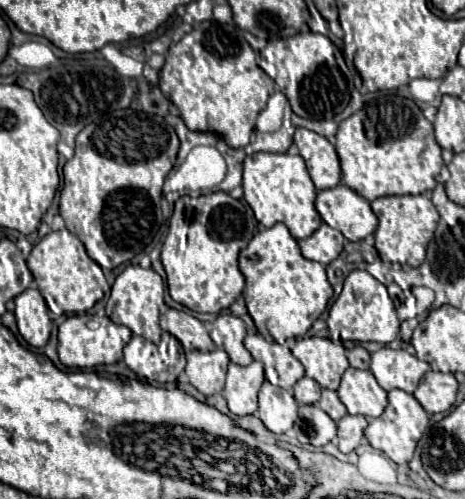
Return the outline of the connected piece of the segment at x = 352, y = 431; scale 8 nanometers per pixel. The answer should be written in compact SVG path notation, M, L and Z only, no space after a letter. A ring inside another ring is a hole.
M347 414L345 418L341 418L337 422L337 428L339 428L339 432L337 432L337 436L339 436L339 450L345 452L345 454L353 452L361 444L361 440L363 440L365 426L367 426L367 420L361 418L361 416Z

